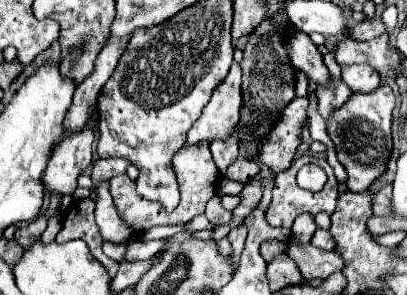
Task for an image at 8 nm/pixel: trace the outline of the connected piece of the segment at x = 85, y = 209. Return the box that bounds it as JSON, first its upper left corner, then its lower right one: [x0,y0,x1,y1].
[57,198,115,278]

